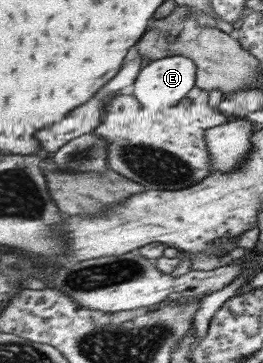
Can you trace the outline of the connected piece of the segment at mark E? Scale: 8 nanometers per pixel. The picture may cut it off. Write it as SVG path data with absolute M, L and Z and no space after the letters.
M176 55L144 66L136 78L134 91L142 103L164 101L176 106L194 87L197 87L197 65L189 57Z

